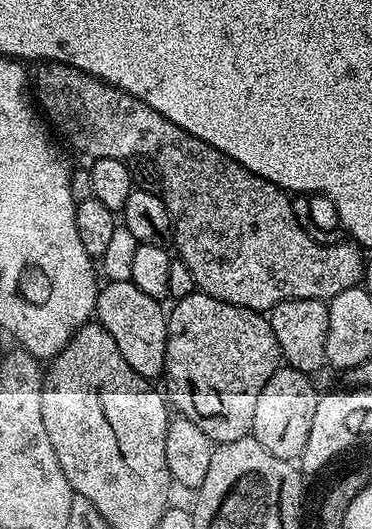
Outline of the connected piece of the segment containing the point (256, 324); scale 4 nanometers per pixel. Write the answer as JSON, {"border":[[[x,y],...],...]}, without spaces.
{"border":[[[197,289],[188,297],[177,300],[173,306],[166,317],[164,391],[169,406],[181,418],[200,425],[200,429],[204,429],[204,433],[215,444],[247,438],[253,429],[260,391],[278,371],[282,359],[282,350],[278,347],[276,333],[272,333],[269,318],[263,312],[237,307]]]}

